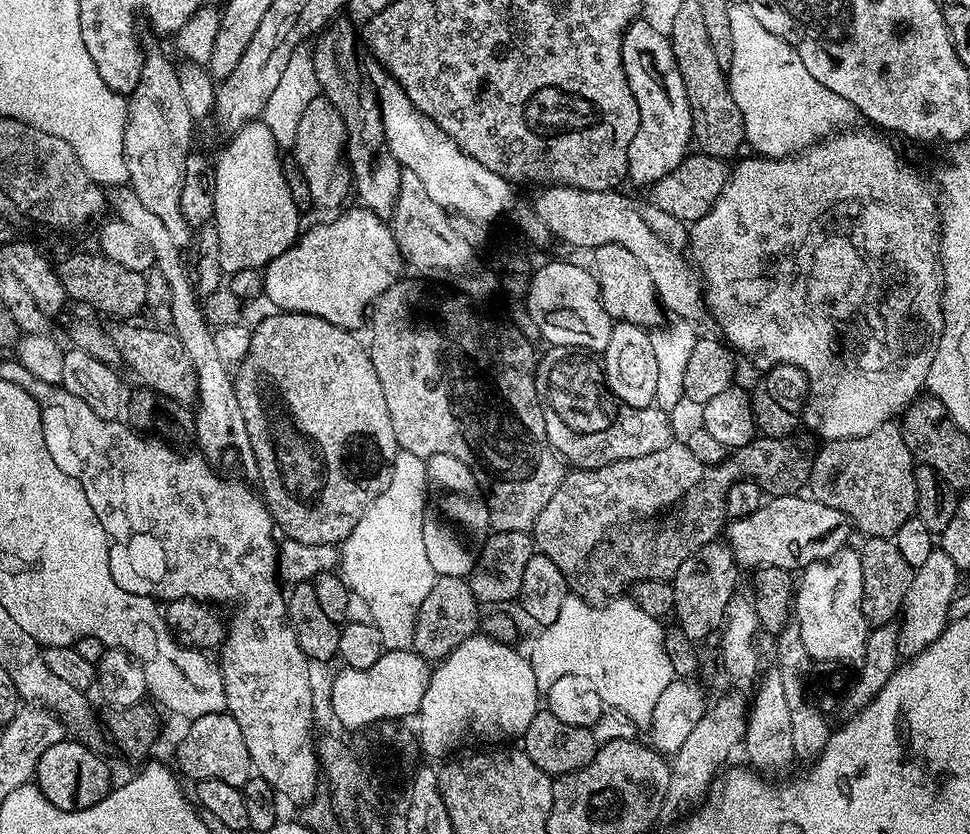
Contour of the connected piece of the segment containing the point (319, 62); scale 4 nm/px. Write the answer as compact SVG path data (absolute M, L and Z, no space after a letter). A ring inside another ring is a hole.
M335 24L315 41L316 50L311 55L316 80L320 83L323 99L336 107L344 123L346 159L354 196L379 220L388 222L393 219L399 200L401 166L394 154L390 154L388 143L384 141L384 126L377 101L364 100L365 81L362 79L362 64L360 68L360 60L356 57L356 32L348 24Z

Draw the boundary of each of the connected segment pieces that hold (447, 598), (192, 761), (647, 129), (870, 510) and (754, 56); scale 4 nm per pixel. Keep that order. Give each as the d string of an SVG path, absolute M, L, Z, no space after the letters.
M437 576L434 590L426 594L426 602L418 610L411 651L429 662L448 657L466 638L477 635L481 605L477 604L467 579L462 576Z
M227 711L206 714L187 725L188 733L176 748L176 764L181 777L189 776L192 782L215 778L235 788L243 788L245 782L254 775L250 750L246 750L246 738L242 738L242 726L234 722Z
M647 19L633 20L624 32L622 64L626 70L626 82L630 82L630 90L634 94L634 102L638 102L640 115L636 140L630 142L627 179L651 186L675 170L690 152L694 140L690 98L674 58L671 39L654 30Z
M889 422L878 426L878 430L870 430L870 434L862 434L858 438L850 438L849 440L829 440L819 445L821 448L817 450L816 456L811 457L812 469L808 475L807 487L812 488L810 491L811 499L822 502L826 506L834 506L834 510L838 510L844 517L849 520L851 527L856 528L860 532L864 532L865 537L870 536L886 536L895 537L898 526L902 526L902 522L913 519L916 510L916 473L914 471L914 461L910 450L906 446L906 442L900 433L899 423Z
M733 3L729 12L734 54L726 75L734 102L742 110L747 147L752 147L757 157L782 160L855 125L856 107L813 78L785 40L770 34L750 10Z

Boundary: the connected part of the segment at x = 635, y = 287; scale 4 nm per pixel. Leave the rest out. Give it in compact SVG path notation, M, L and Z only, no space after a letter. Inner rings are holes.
M613 244L598 246L591 256L593 264L591 267L600 287L600 301L613 321L637 324L639 328L645 330L653 330L665 323L666 312L656 295L654 282L650 282L650 274L646 271L646 266L642 266L642 262L638 262L638 258L634 258L634 254L626 250L626 246Z

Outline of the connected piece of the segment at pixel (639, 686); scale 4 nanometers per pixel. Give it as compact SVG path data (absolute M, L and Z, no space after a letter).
M570 594L562 602L562 614L539 632L530 659L540 689L547 690L556 679L567 675L585 676L594 682L604 706L637 726L649 723L662 690L673 682L670 658L666 658L664 649L665 629L631 598L597 606Z

